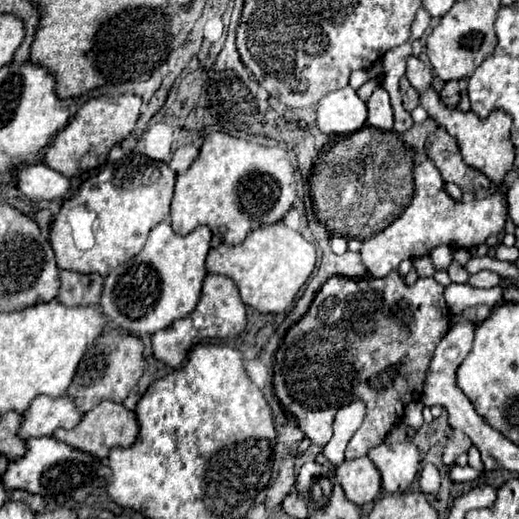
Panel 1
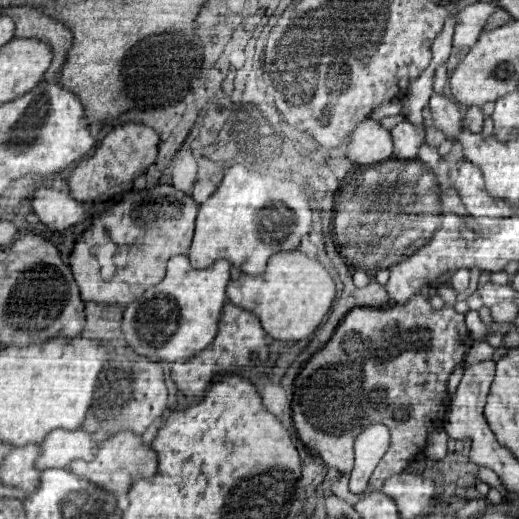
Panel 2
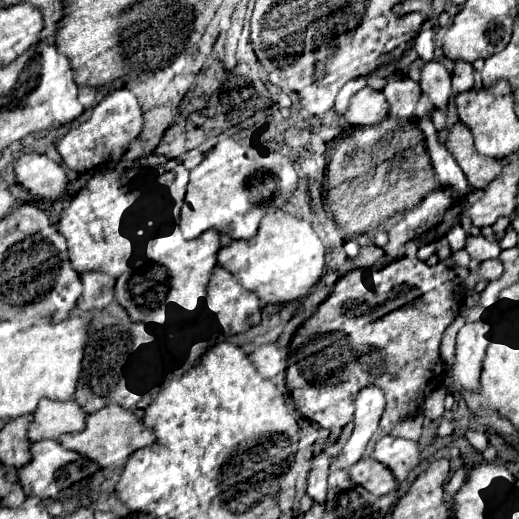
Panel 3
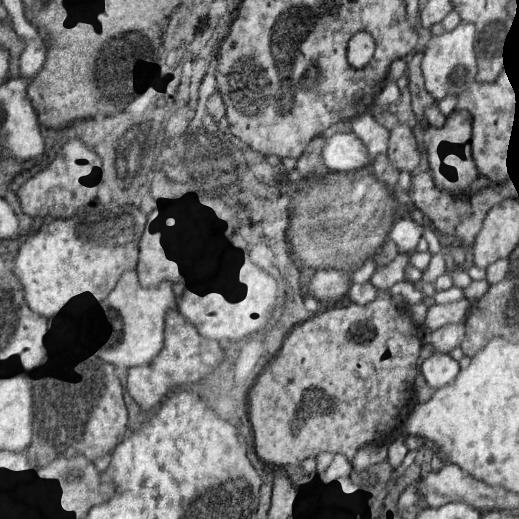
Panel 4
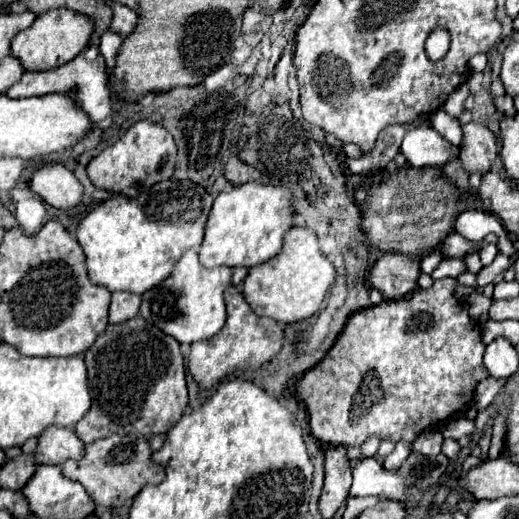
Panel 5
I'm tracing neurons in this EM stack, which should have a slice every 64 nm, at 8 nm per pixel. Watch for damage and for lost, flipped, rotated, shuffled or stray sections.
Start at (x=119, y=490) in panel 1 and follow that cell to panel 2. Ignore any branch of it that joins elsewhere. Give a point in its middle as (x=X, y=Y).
(x=227, y=475)

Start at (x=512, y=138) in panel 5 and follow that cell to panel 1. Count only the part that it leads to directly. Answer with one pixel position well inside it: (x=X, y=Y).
(x=487, y=145)

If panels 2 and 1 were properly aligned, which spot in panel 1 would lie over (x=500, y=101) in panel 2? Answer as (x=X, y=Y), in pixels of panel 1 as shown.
(x=477, y=69)

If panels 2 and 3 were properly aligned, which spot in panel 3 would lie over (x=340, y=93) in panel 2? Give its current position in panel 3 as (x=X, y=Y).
(x=328, y=57)

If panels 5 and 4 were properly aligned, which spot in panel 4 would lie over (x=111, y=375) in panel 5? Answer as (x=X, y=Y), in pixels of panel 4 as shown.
(x=51, y=399)

